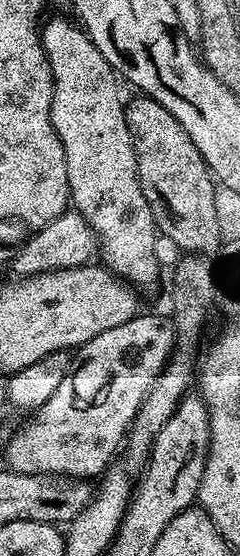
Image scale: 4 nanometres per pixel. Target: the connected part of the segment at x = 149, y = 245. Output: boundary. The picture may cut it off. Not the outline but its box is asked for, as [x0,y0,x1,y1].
[40,18,160,288]

